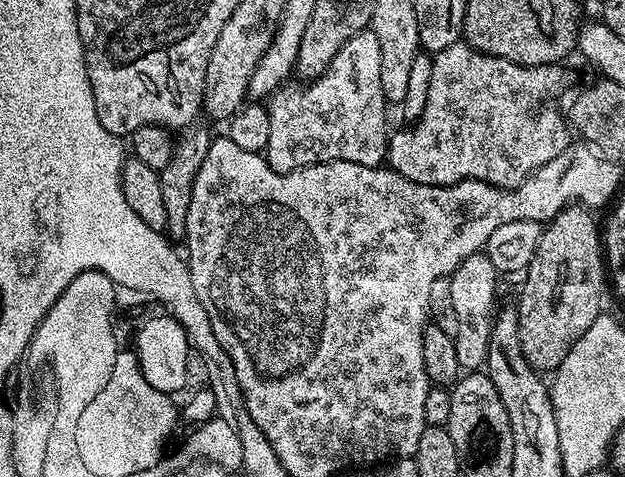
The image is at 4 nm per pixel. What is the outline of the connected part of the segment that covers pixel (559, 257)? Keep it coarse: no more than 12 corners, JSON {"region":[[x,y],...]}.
{"region":[[599,222],[544,223],[515,304],[524,359],[556,371],[602,313]]}

